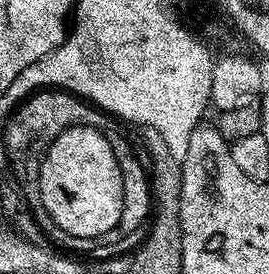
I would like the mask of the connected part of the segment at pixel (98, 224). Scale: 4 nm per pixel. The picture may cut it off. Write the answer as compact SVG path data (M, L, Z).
M68 127L54 141L47 151L47 155L43 159L43 165L40 167L40 197L44 201L44 209L48 209L48 213L52 217L54 227L61 232L62 235L71 235L72 237L80 237L91 241L101 240L104 233L108 233L108 229L112 229L122 219L122 164L120 162L119 152L113 147L106 135L95 127Z

